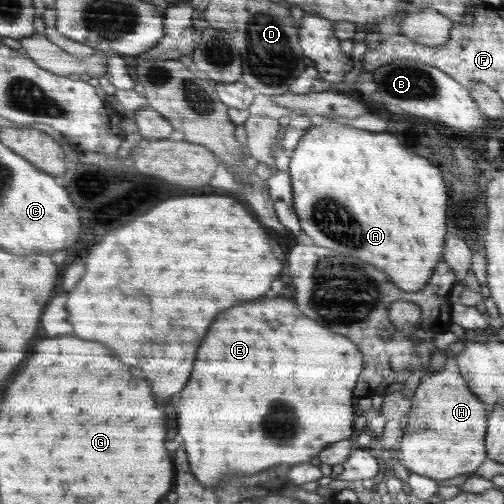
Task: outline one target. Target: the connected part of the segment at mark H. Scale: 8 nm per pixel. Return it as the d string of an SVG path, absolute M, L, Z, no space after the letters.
M453 357L447 360L442 370L425 373L411 402L412 410L399 450L400 459L410 473L422 474L436 481L444 480L474 472L486 460L484 436L487 436L486 418L490 406L471 391Z

